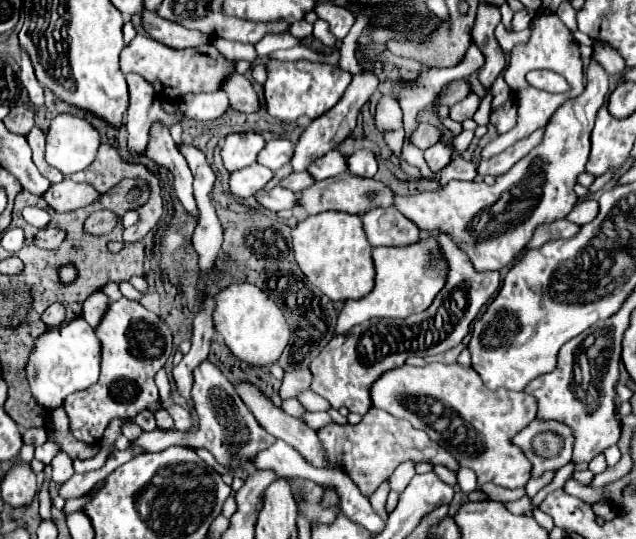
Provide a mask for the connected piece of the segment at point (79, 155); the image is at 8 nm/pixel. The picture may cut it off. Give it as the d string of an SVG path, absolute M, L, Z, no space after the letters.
M59 115L47 131L45 159L63 175L71 175L87 169L95 161L99 145L101 137L87 119Z

